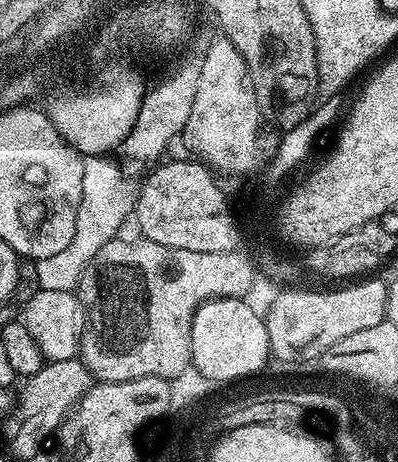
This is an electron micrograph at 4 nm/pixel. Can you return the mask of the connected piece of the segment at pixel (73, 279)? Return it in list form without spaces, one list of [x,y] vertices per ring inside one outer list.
[[[107,156],[84,157],[84,174],[82,175],[82,203],[78,203],[78,219],[74,227],[74,239],[66,247],[66,251],[58,251],[58,255],[41,257],[35,262],[36,285],[46,291],[73,292],[80,284],[80,276],[87,267],[106,247],[106,243],[117,240],[120,228],[124,220],[131,218],[134,213],[137,194],[132,193],[132,185],[124,178],[124,173],[108,161]]]

